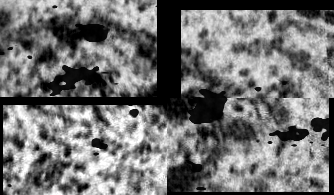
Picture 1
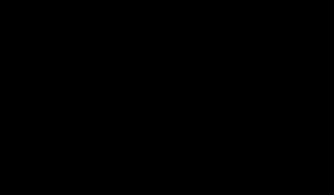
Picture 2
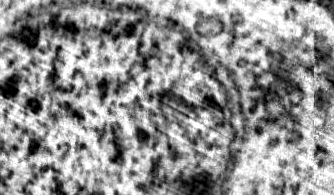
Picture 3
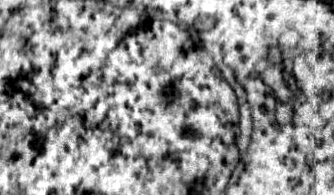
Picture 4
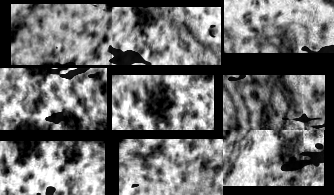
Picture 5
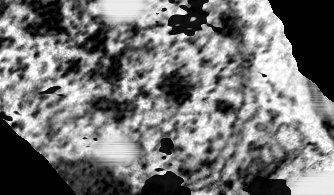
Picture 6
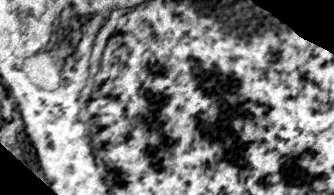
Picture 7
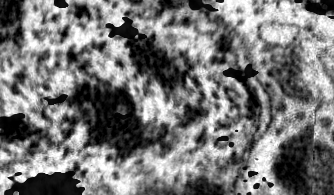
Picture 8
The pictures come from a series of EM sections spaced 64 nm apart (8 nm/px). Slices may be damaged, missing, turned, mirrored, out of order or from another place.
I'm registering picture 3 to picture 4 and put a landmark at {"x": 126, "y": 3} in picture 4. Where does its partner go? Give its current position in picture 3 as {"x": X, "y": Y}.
{"x": 125, "y": 0}

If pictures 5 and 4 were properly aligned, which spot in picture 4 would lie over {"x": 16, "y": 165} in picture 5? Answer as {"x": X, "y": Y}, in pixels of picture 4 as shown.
{"x": 27, "y": 155}

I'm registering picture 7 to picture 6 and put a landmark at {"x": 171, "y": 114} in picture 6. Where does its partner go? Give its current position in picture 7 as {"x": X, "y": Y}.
{"x": 162, "y": 77}

